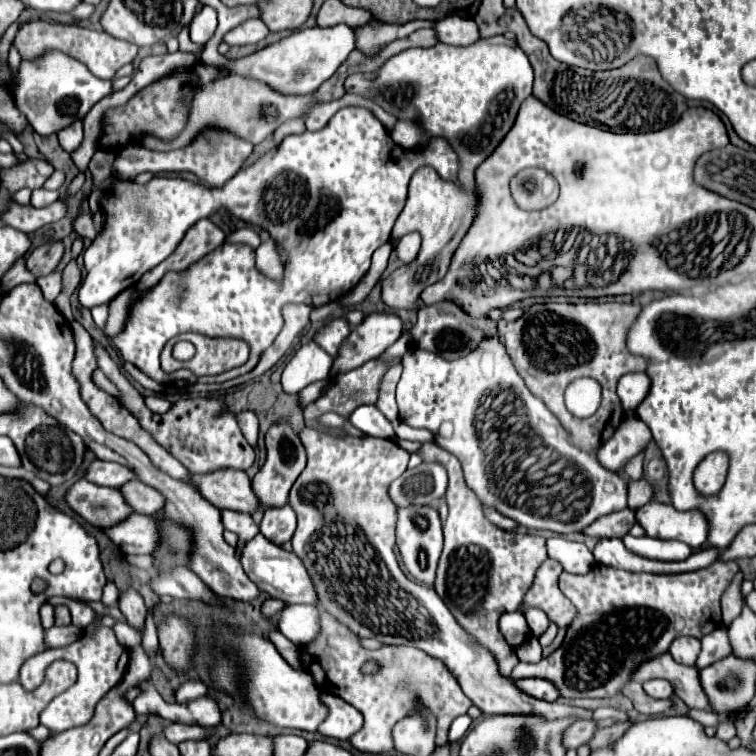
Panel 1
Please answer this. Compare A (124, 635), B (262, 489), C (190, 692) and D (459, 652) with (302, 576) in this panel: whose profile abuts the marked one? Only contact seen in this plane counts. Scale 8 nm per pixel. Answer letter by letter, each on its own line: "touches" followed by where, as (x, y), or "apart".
A: apart
B: apart
C: apart
D: touches (309, 573)

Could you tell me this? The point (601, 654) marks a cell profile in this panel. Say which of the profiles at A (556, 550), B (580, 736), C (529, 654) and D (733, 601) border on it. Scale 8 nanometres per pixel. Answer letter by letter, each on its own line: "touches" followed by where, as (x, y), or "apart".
A: touches (579, 574)
B: apart
C: touches (531, 662)
D: touches (723, 596)

